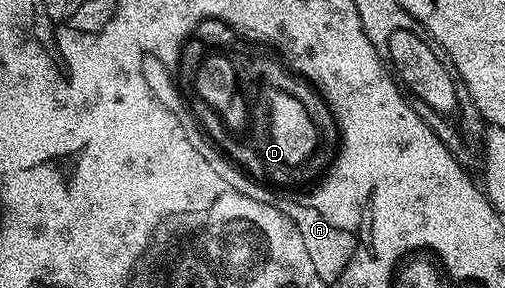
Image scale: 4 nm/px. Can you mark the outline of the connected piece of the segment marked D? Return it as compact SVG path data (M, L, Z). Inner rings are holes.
M196 19L176 47L168 83L180 99L180 111L188 115L188 123L196 131L196 139L228 171L236 171L244 183L252 183L256 191L264 191L272 199L308 203L316 191L324 191L324 183L336 175L336 167L344 159L344 147L348 147L344 119L336 115L324 87L312 75L304 75L288 59L284 47L240 31L240 23L224 26L212 21L206 26ZM232 63L240 70L236 83L224 83L232 75Z

